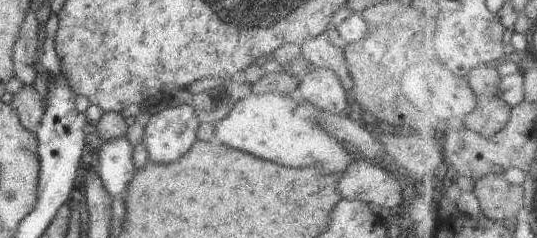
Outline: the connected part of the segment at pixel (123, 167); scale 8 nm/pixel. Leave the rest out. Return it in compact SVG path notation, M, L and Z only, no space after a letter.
M125 137L102 143L96 157L94 170L106 192L114 197L126 191L128 183L134 177L135 167L132 161L132 145Z

